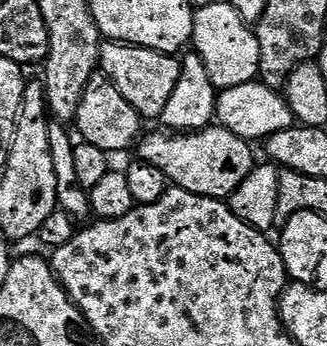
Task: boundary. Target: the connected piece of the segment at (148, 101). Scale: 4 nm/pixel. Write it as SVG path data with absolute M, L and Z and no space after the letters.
M104 41L99 47L99 70L133 104L140 119L158 120L173 96L173 88L179 79L180 59L174 54L162 54L144 46L129 46L126 42Z

